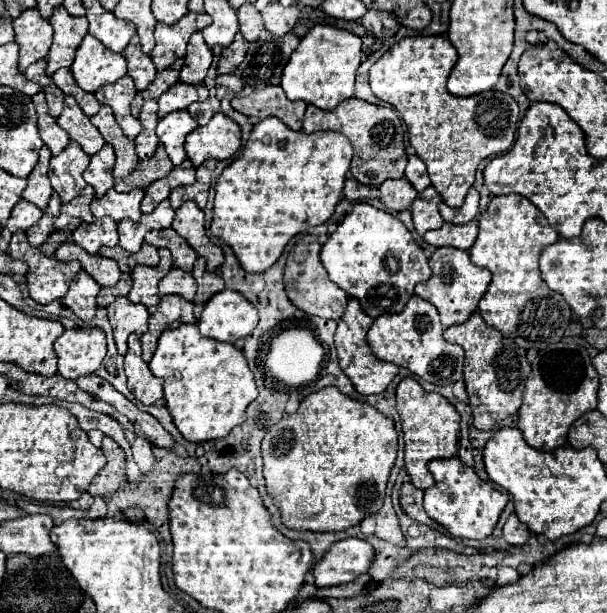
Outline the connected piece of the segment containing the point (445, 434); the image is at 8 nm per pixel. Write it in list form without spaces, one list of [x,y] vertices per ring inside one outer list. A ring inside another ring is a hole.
[[[414,378],[400,380],[396,388],[396,408],[402,418],[404,432],[404,468],[416,488],[428,490],[434,486],[434,478],[428,472],[428,462],[434,458],[452,458],[458,452],[460,414],[444,396],[426,392]]]

